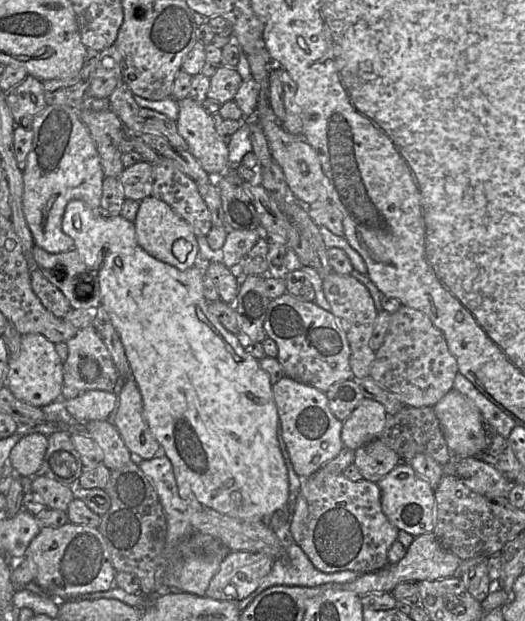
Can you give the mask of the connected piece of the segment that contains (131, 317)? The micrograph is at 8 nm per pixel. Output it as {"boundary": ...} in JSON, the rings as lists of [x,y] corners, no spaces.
{"boundary":[[[71,200],[66,205],[62,219],[62,231],[74,240],[75,249],[82,261],[97,277],[100,286],[101,305],[107,311],[120,337],[142,396],[144,415],[149,429],[172,464],[180,497],[183,499],[196,498],[203,506],[233,518],[263,520],[266,523],[266,520],[274,512],[283,508],[289,501],[288,472],[277,439],[278,411],[272,392],[273,385],[270,382],[269,374],[260,367],[259,360],[247,353],[237,335],[228,331],[209,311],[202,280],[207,264],[211,261],[198,260],[192,267],[179,270],[157,260],[138,245],[134,222],[126,220],[121,215],[112,216],[101,211],[94,211],[81,200]]]}

